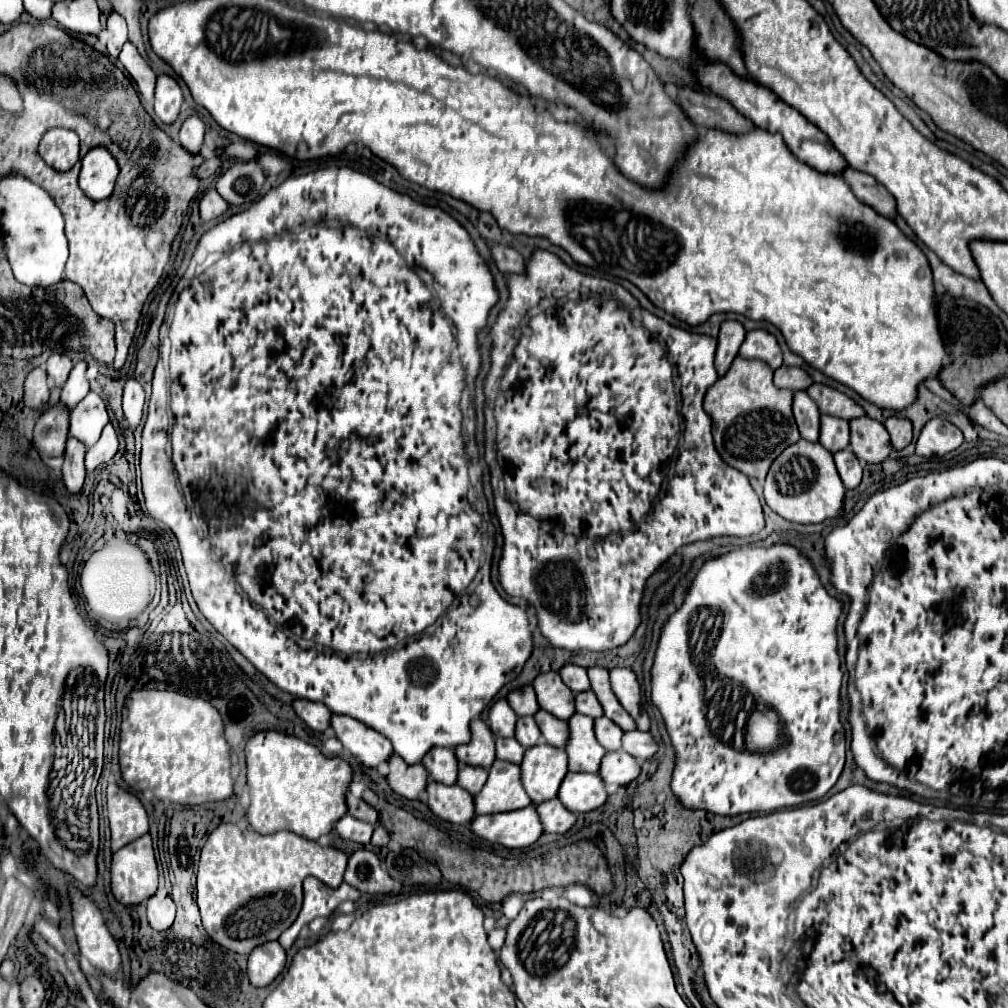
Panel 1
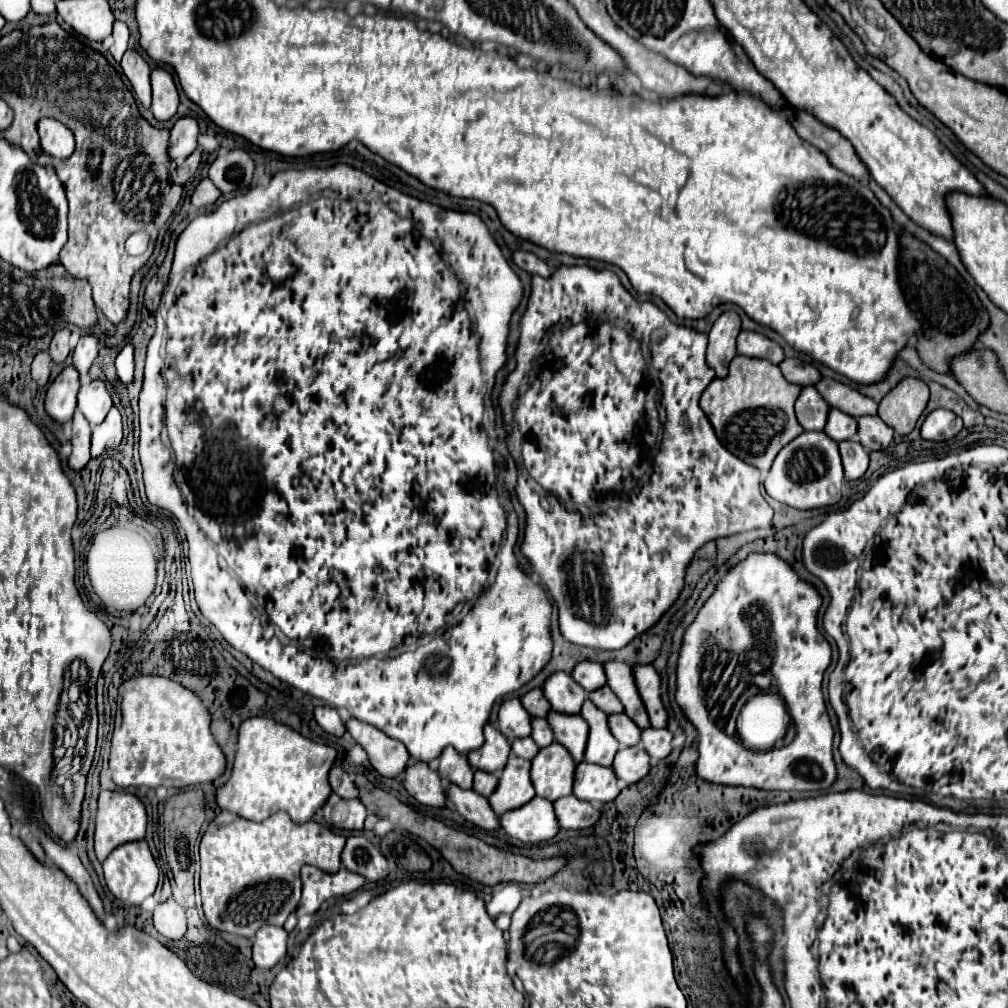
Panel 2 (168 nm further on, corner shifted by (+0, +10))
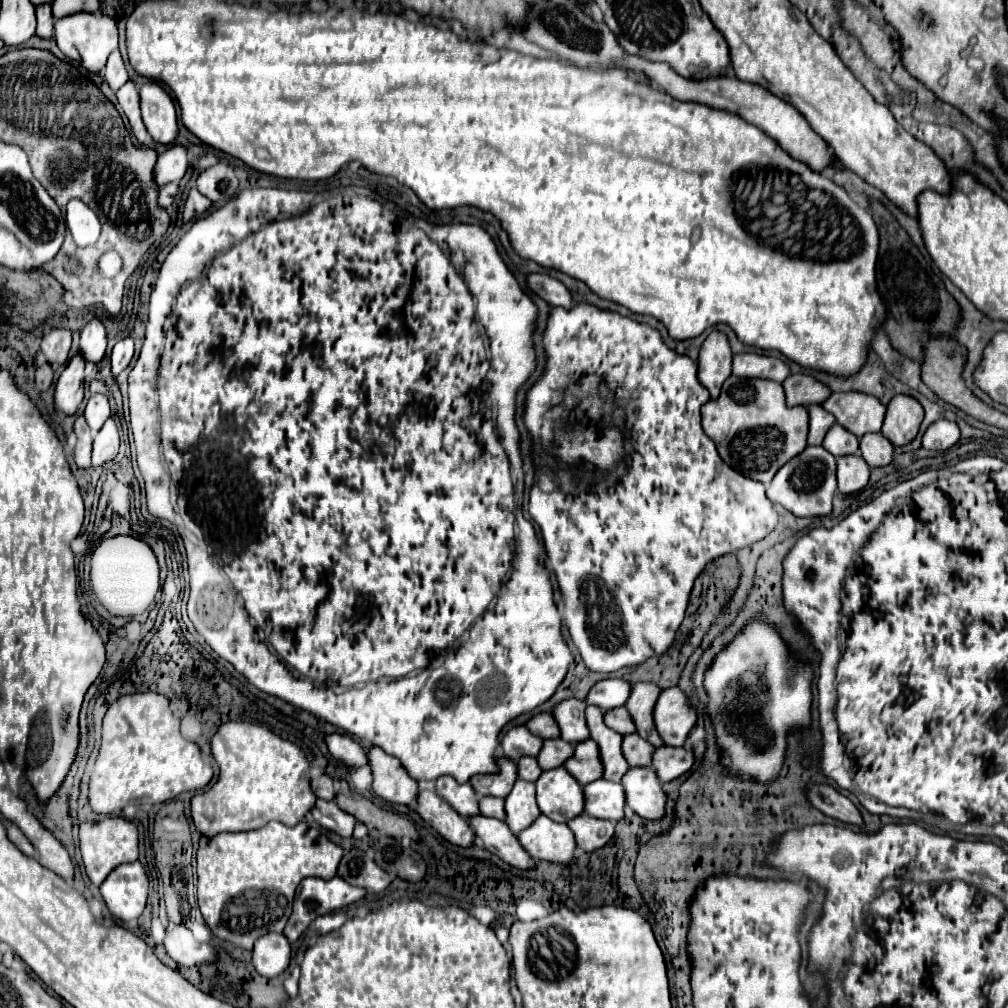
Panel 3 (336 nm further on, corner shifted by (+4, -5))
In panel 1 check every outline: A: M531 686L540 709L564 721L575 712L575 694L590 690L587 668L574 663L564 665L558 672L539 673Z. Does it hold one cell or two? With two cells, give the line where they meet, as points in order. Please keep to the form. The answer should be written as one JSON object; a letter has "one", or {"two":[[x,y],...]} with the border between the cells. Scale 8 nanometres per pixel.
{"A":{"two":[[557,672],[562,681],[575,693]]}}

